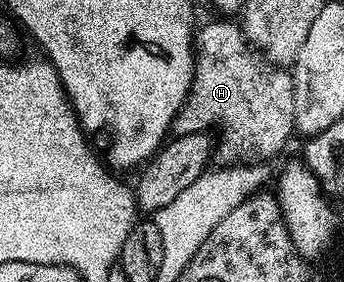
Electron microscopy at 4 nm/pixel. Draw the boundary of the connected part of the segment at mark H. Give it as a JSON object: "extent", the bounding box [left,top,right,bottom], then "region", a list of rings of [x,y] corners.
{"extent":[174,20,296,166],"region":[[[219,20],[223,21],[213,21],[198,30],[197,72],[174,132],[182,135],[211,131],[223,121],[223,142],[217,145],[220,166],[234,166],[238,157],[254,149],[259,157],[275,157],[296,132],[295,83],[286,68],[260,60],[242,28],[231,22],[234,20]]]}

